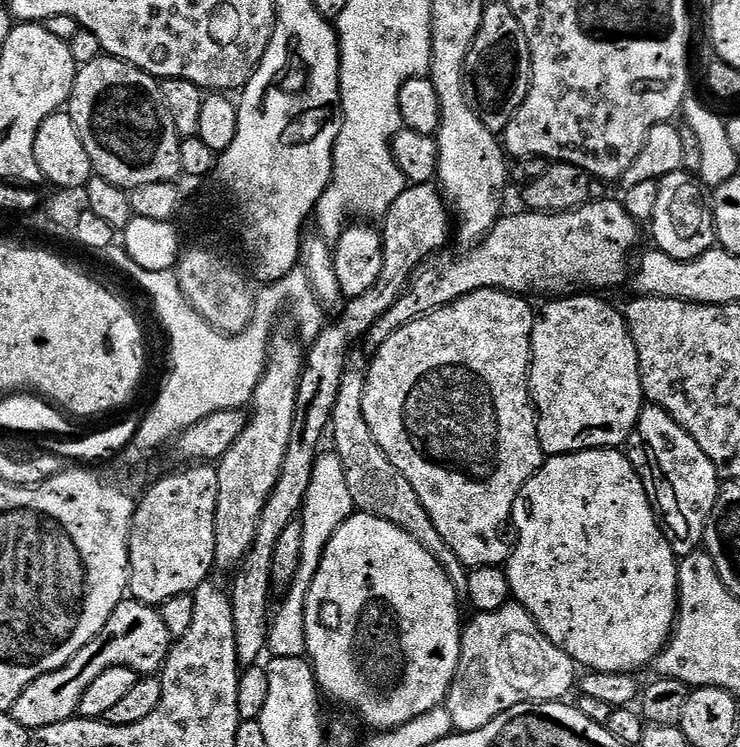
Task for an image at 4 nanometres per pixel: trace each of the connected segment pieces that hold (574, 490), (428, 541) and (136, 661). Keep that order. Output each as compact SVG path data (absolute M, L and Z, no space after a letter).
M591 448L585 452L568 452L565 456L548 456L543 466L528 479L526 486L522 486L522 490L516 495L516 501L512 507L511 523L514 525L514 528L516 524L516 532L520 535L520 541L514 544L506 561L508 581L512 587L512 596L515 603L524 607L536 619L536 624L544 631L546 638L550 638L550 642L554 642L554 646L558 646L571 660L576 661L581 669L594 672L631 672L636 674L639 673L639 668L644 668L647 664L649 667L655 661L659 652L664 651L664 647L668 644L668 639L672 637L672 627L676 625L676 610L680 602L680 595L678 594L678 570L676 569L678 558L673 554L670 542L664 537L664 529L656 515L656 510L652 506L648 493L644 490L644 483L640 480L639 474L634 470L634 466L629 462L627 455L623 451L615 448Z
M353 366L345 371L338 386L338 396L334 402L330 425L331 447L342 458L342 466L346 470L346 486L350 486L352 503L359 511L368 512L386 522L394 522L394 526L406 530L406 534L414 537L427 552L436 555L436 561L444 567L457 589L467 589L466 565L453 554L450 546L446 546L442 534L438 534L434 522L430 522L426 506L422 506L418 494L414 494L414 486L410 486L410 482L398 471L394 462L390 462L390 458L384 453L382 446L378 446L366 422L366 414L362 410L364 377L365 373L361 369L359 372Z
M126 598L110 614L106 626L94 637L66 666L54 670L50 674L42 674L22 694L18 694L18 702L14 702L11 715L26 729L35 730L54 726L58 722L73 719L80 711L82 694L102 674L102 670L110 670L114 666L132 668L137 674L156 674L164 667L168 659L168 649L174 641L166 630L166 622L162 622L159 611L151 604L143 604L135 598Z

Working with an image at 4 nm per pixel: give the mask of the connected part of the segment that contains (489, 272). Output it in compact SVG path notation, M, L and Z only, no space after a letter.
M619 199L616 200L596 200L585 202L579 207L572 208L568 212L533 212L531 210L523 210L524 212L516 212L513 216L507 214L501 215L496 223L484 233L482 239L475 245L473 252L465 254L461 260L452 260L449 264L436 264L432 262L425 262L416 267L416 271L408 279L408 287L404 289L404 293L396 299L394 304L376 322L374 322L371 329L369 329L366 336L363 337L362 344L369 348L369 353L375 354L384 344L386 338L390 338L400 327L408 324L410 321L416 319L418 316L423 316L426 312L432 312L435 308L441 308L443 304L452 304L460 296L465 296L468 292L477 292L479 288L494 287L501 290L524 290L520 288L528 288L531 284L556 284L559 280L573 280L576 284L589 284L589 289L600 290L596 288L604 288L608 284L608 280L616 280L628 268L628 259L632 256L632 251L636 248L636 243L640 240L641 225L635 220L627 210L624 209L623 203Z

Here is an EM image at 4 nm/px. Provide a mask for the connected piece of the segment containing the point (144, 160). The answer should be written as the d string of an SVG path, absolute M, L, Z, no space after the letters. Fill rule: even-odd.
M101 54L89 64L79 65L66 111L72 117L74 126L78 126L78 138L82 138L86 154L90 154L93 173L116 188L131 190L138 186L150 186L150 182L175 181L181 175L182 137L174 126L174 118L170 118L160 86L161 81L157 77L107 54Z

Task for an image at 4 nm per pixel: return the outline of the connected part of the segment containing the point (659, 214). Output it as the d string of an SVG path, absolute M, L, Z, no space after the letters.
M672 172L668 176L660 177L658 202L654 202L650 227L652 240L656 243L653 245L659 251L675 260L696 260L703 252L709 252L711 248L717 247L716 227L705 189L696 180L694 182L684 175Z

